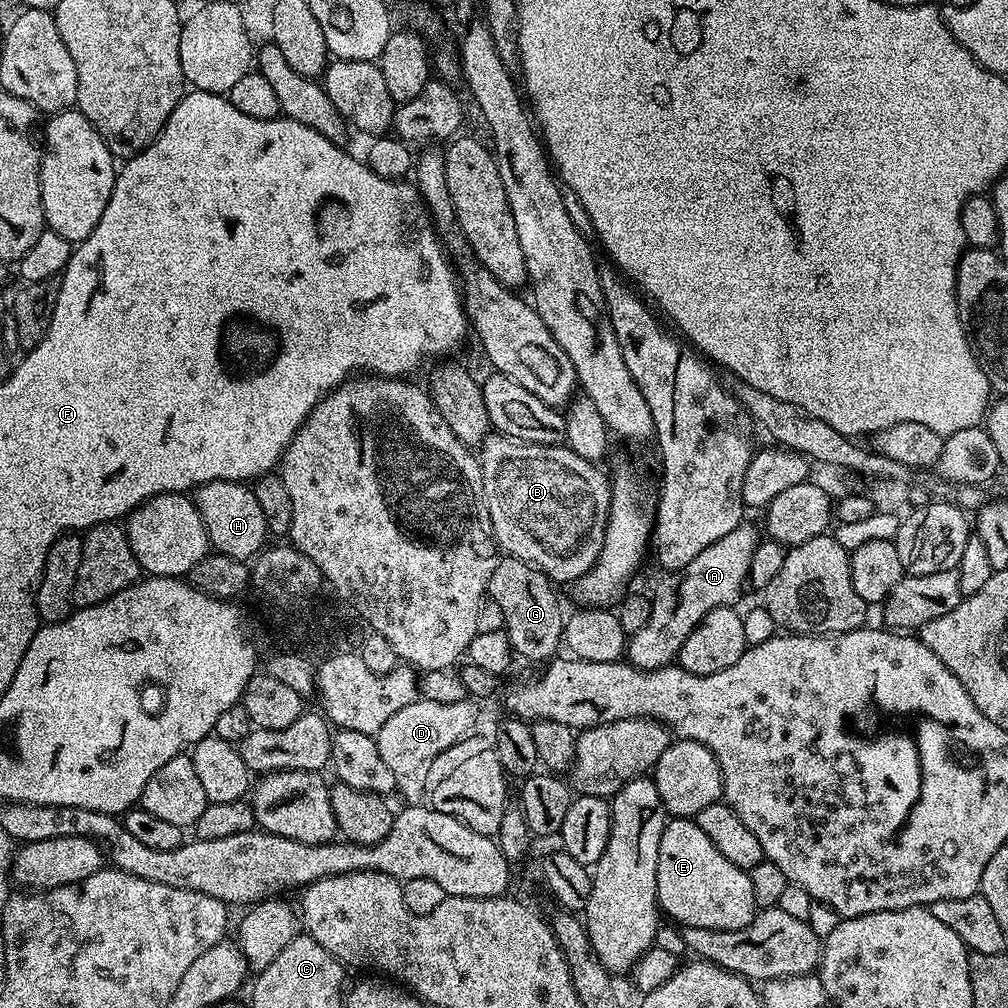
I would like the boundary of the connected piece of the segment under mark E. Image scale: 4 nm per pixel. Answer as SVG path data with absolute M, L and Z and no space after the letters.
M672 818L664 825L664 829L662 830L662 842L658 842L658 882L656 883L656 901L660 904L661 913L663 913L669 921L675 922L680 926L698 926L706 930L742 930L754 917L756 917L758 911L756 899L754 898L754 886L750 886L748 872L745 871L745 869L734 866L734 862L729 862L729 860L719 852L718 846L714 846L714 842L710 842L710 838L706 838L706 834L702 834L702 830L697 826L695 819L692 818Z

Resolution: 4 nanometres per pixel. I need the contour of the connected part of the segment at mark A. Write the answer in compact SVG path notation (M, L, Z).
M742 522L726 538L718 538L714 546L706 546L690 566L686 566L682 571L675 574L665 575L664 581L656 588L656 593L651 593L652 609L650 610L650 622L638 630L638 634L627 637L626 640L626 660L636 668L641 668L643 672L652 672L656 668L667 668L679 657L682 650L682 642L690 638L690 634L702 622L702 618L715 608L727 608L735 605L736 599L743 594L744 588L748 584L748 571L750 570L750 558L754 558L754 550L760 545L762 532L759 527Z

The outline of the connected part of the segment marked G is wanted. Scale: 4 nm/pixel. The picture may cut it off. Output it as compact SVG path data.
M509 555L497 559L488 583L488 596L502 609L505 619L503 631L507 632L517 657L548 662L559 653L556 651L561 651L566 612L560 609L556 591L557 585L534 565Z

